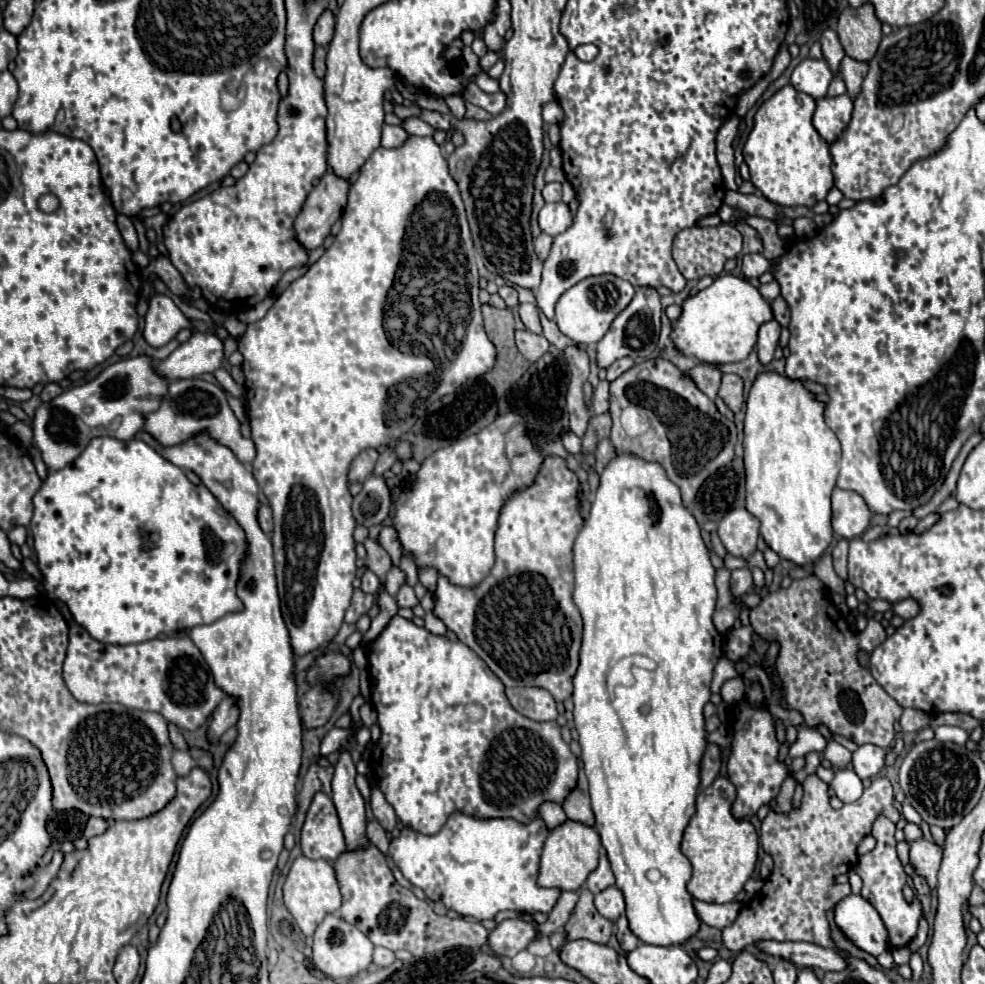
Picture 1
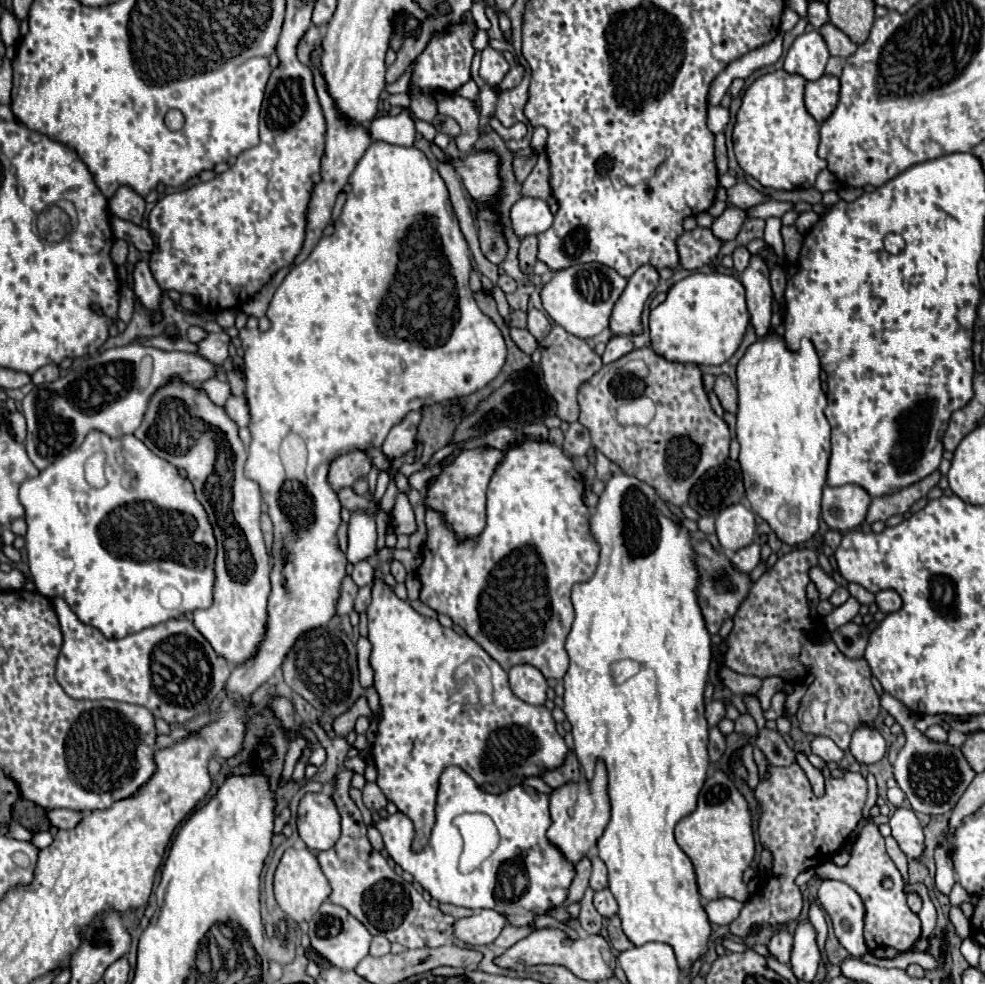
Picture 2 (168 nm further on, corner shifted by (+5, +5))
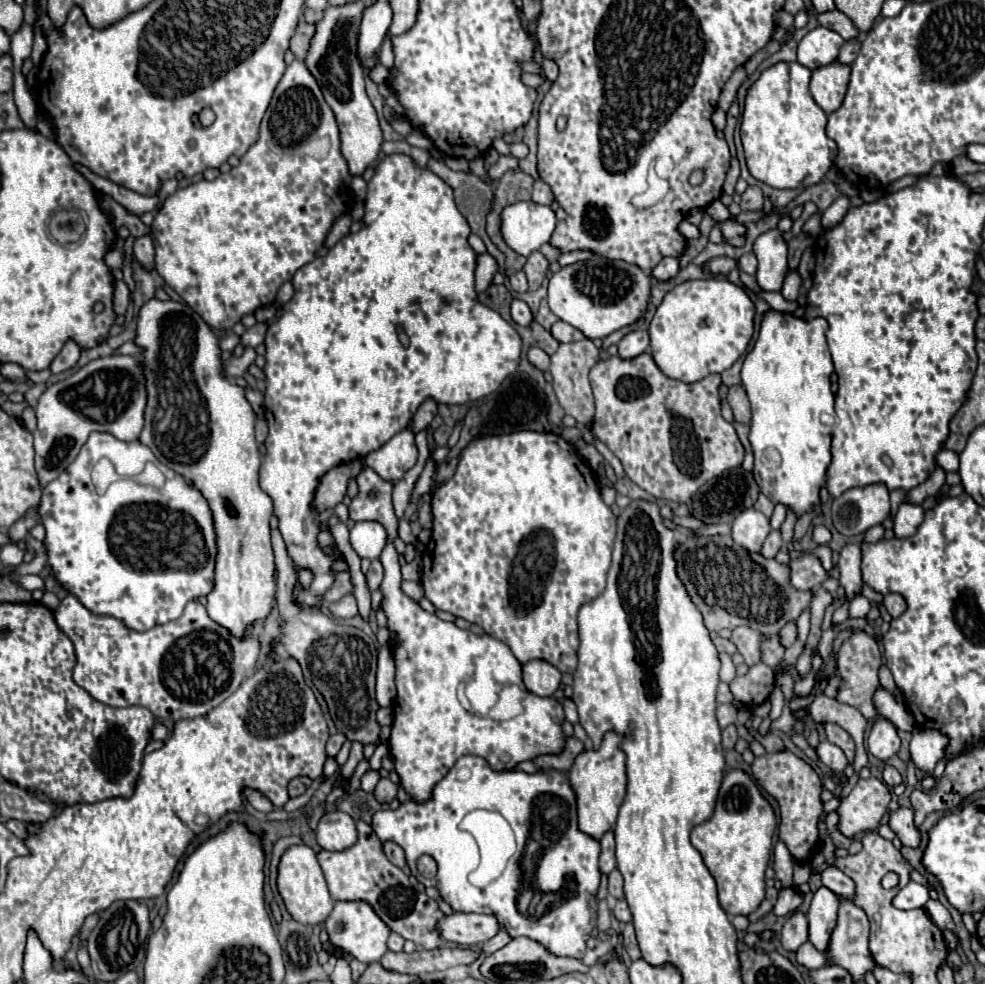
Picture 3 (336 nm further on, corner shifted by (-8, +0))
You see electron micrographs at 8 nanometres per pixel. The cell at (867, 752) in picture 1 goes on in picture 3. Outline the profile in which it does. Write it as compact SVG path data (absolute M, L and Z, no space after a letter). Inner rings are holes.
M876 718L870 734L868 734L868 752L878 760L886 762L900 748L900 738L896 734L896 726L890 720Z

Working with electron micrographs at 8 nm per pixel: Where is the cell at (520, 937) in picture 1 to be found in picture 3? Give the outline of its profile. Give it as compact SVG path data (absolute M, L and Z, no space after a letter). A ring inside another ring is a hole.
M462 914L444 916L438 924L442 938L458 946L480 946L500 932L500 924L490 914Z

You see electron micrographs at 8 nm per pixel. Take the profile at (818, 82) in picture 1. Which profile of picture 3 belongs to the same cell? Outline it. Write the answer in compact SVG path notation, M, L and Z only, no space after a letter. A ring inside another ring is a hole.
M818 26L810 30L798 44L798 62L810 70L834 64L844 40L834 30Z

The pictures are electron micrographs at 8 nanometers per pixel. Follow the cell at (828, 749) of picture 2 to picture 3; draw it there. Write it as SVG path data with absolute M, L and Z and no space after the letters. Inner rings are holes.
M828 740L820 742L818 748L816 748L816 752L818 752L822 764L826 764L830 770L844 772L844 768L848 766L848 758L846 758L846 754L844 754L836 744L832 744L832 742L828 742Z

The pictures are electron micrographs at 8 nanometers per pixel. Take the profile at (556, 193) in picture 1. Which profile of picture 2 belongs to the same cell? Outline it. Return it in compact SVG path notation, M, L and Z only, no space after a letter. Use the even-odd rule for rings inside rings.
M541 153L537 157L537 163L529 177L521 185L521 195L523 197L537 197L537 199L547 199L551 197L551 187L549 187L549 163L547 155Z

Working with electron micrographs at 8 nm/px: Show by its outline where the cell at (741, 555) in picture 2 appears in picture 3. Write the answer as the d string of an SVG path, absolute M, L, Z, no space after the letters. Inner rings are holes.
M772 530L772 532L768 534L768 538L766 538L766 542L762 544L762 550L760 550L760 554L762 554L764 558L774 558L774 556L778 554L778 550L780 550L780 544L782 544L780 532Z

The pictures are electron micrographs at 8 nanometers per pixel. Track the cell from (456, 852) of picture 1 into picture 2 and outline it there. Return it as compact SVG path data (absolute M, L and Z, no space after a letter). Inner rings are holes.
M447 767L439 777L435 825L429 845L421 853L411 851L415 829L405 813L397 811L373 825L383 835L385 849L393 861L403 871L411 873L433 899L467 909L493 909L505 915L507 923L515 927L533 925L537 915L547 913L551 907L561 907L567 901L569 885L575 877L575 865L569 863L565 855L547 839L547 829L551 825L549 795L539 793L533 787L529 795L529 785L523 783L513 785L499 795L491 795L483 791L461 767ZM467 809L479 809L495 821L501 835L501 845L475 873L463 875L455 869L455 853L443 853L443 837L451 837L451 841L455 841L451 817L455 817L455 813L467 813Z

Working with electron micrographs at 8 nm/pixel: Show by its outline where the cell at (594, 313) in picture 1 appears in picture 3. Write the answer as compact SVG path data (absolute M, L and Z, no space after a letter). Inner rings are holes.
M590 258L572 266L560 268L548 284L548 306L550 310L586 338L606 338L608 334L634 324L648 308L652 278L646 276L638 266L622 260Z

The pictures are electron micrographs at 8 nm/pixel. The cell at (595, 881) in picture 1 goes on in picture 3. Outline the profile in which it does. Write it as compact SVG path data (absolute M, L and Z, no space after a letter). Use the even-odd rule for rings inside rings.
M612 870L610 876L608 876L608 894L614 896L614 898L624 898L624 892L622 892L622 874L620 870Z

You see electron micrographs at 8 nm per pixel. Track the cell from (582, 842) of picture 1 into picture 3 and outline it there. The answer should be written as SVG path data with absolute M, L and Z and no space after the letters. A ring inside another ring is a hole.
M608 732L602 740L600 750L586 750L576 760L568 772L570 786L576 790L576 812L578 812L578 826L580 832L588 834L590 838L600 840L608 830L614 828L620 806L626 794L626 768L624 768L624 752L618 750L620 736Z

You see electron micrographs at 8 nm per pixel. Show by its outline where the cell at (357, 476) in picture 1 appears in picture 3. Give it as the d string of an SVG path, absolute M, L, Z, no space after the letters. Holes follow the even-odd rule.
M354 460L350 464L340 464L332 470L328 470L322 480L320 486L316 490L316 498L314 498L314 508L322 514L322 512L330 512L336 504L340 504L346 496L346 488L348 482L352 478L356 478L360 474L360 470L366 468L364 460Z

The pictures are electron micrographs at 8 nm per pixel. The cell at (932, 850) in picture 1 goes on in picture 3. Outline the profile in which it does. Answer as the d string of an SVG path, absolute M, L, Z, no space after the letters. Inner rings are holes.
M898 808L896 812L892 812L888 826L896 832L896 836L902 840L904 846L910 846L910 848L918 848L920 846L922 836L920 836L918 826L914 824L912 808Z

